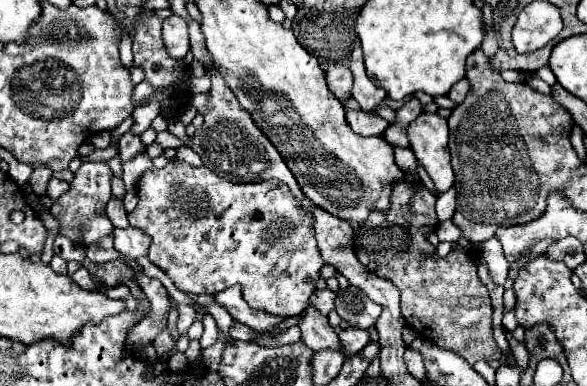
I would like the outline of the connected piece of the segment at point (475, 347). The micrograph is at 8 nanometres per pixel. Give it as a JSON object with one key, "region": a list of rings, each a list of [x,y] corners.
{"region":[[[405,172],[403,182],[393,184],[389,212],[379,214],[375,210],[357,226],[357,258],[369,272],[399,288],[401,315],[419,338],[459,354],[469,364],[477,360],[501,360],[503,352],[493,338],[493,306],[487,286],[477,276],[475,254],[459,246],[445,258],[437,258],[433,244],[427,240],[435,218],[435,192],[425,186],[421,188],[421,184]]]}

